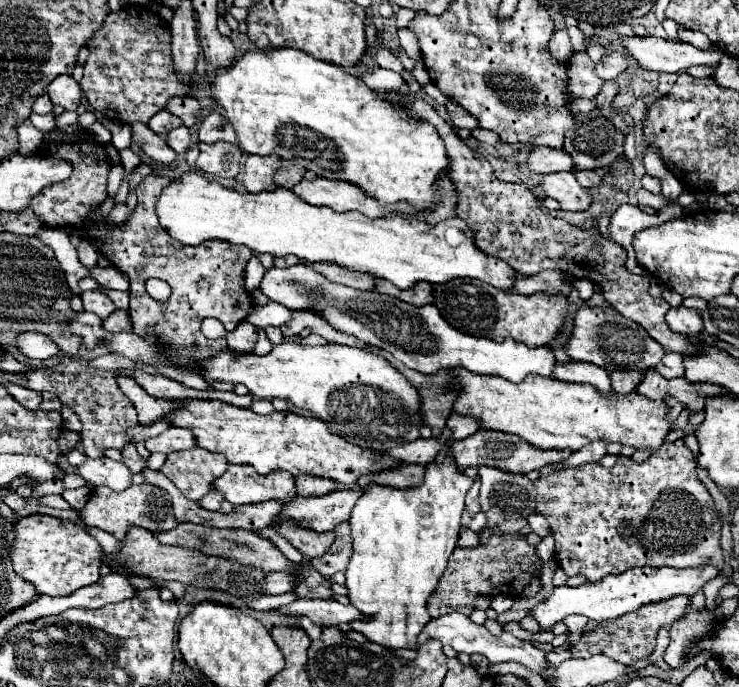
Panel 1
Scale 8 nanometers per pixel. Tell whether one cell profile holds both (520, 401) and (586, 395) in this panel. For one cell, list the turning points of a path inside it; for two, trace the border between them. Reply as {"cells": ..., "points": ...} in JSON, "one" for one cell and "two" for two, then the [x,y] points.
{"cells":"one","points":[[530,407],[566,397]]}

